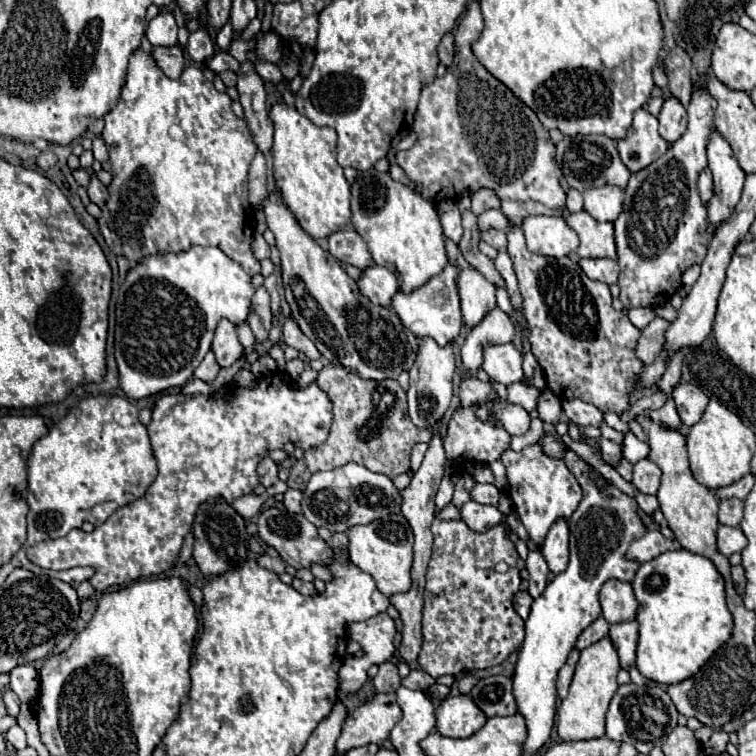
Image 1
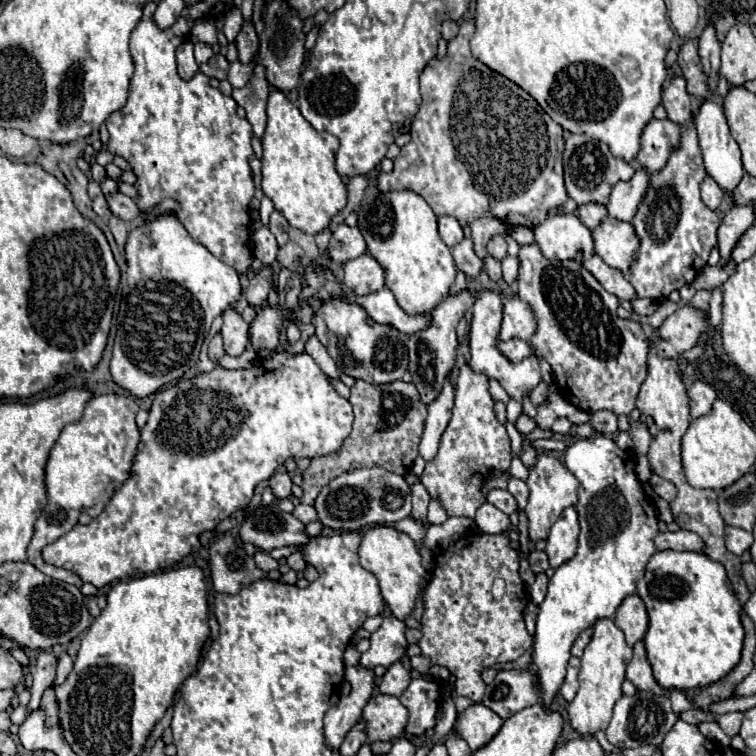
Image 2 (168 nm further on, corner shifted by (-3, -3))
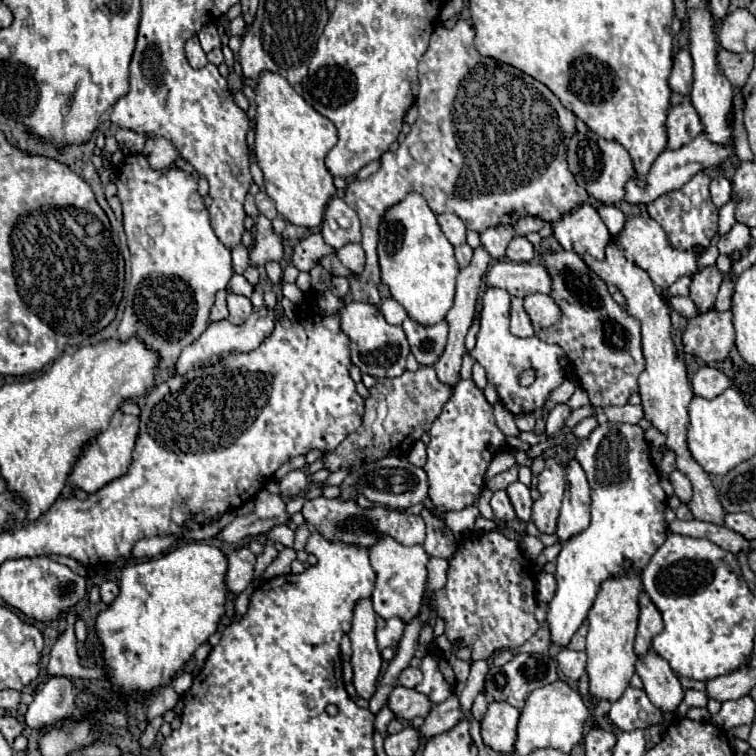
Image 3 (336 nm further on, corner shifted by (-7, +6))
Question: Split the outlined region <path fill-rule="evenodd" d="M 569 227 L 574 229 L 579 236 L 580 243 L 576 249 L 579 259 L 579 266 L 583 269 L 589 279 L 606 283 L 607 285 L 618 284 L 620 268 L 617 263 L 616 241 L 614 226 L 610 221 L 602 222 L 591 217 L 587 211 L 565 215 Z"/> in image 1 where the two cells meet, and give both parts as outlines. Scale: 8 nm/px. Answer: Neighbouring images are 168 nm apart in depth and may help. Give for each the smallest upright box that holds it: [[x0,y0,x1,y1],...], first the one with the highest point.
[[565,211,617,260],[578,258,620,285]]

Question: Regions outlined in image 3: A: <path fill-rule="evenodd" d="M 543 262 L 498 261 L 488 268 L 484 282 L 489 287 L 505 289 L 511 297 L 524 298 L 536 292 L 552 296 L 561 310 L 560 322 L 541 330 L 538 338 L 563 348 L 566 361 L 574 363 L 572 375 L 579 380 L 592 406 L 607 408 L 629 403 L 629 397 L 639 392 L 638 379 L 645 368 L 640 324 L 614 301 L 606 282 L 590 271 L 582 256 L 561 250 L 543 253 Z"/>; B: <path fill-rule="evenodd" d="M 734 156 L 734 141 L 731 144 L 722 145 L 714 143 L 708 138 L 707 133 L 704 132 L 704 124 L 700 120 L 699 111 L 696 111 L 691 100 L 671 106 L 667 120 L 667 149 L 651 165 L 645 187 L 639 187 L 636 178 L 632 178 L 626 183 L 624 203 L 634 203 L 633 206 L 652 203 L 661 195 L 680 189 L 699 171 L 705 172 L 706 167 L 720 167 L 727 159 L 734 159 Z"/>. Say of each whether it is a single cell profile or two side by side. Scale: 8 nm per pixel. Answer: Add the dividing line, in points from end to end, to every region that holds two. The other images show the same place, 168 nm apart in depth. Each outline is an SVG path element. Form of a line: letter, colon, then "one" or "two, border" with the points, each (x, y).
A: two, border (543, 263), (550, 273), (552, 283), (549, 294)
B: two, border (703, 132), (700, 132), (678, 148), (667, 148)

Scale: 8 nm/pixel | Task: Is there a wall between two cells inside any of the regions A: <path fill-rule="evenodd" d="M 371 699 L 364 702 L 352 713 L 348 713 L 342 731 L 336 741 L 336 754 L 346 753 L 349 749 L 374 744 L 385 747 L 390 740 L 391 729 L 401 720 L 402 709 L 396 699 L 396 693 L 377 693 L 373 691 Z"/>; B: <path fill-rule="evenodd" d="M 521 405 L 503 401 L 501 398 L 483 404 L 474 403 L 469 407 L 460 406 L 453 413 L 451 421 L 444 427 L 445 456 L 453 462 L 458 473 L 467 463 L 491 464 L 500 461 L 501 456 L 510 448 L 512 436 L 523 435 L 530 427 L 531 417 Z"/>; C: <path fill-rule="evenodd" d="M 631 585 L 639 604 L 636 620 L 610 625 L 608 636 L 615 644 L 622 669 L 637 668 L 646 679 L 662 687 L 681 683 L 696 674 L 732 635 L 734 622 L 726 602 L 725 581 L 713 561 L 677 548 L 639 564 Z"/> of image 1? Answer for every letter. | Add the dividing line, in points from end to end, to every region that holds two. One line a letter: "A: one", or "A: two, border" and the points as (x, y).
A: one
B: two, border (481, 404), (476, 413), (482, 419), (490, 414), (512, 435)
C: two, border (636, 619), (637, 643), (636, 667)

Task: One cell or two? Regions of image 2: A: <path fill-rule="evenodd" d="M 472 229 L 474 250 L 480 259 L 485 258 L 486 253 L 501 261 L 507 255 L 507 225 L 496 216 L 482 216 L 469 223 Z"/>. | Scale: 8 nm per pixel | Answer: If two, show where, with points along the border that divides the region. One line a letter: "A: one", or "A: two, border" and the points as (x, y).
A: two, border (504, 235), (496, 233), (487, 242), (487, 252)

